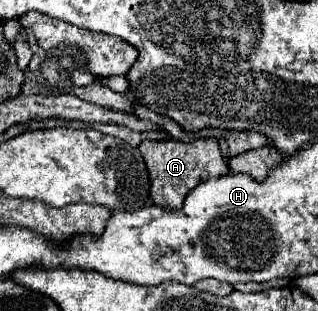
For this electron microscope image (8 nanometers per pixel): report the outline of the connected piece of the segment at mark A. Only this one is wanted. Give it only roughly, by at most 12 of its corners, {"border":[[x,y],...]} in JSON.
{"border":[[216,139],[144,141],[150,199],[176,211],[228,175]]}

